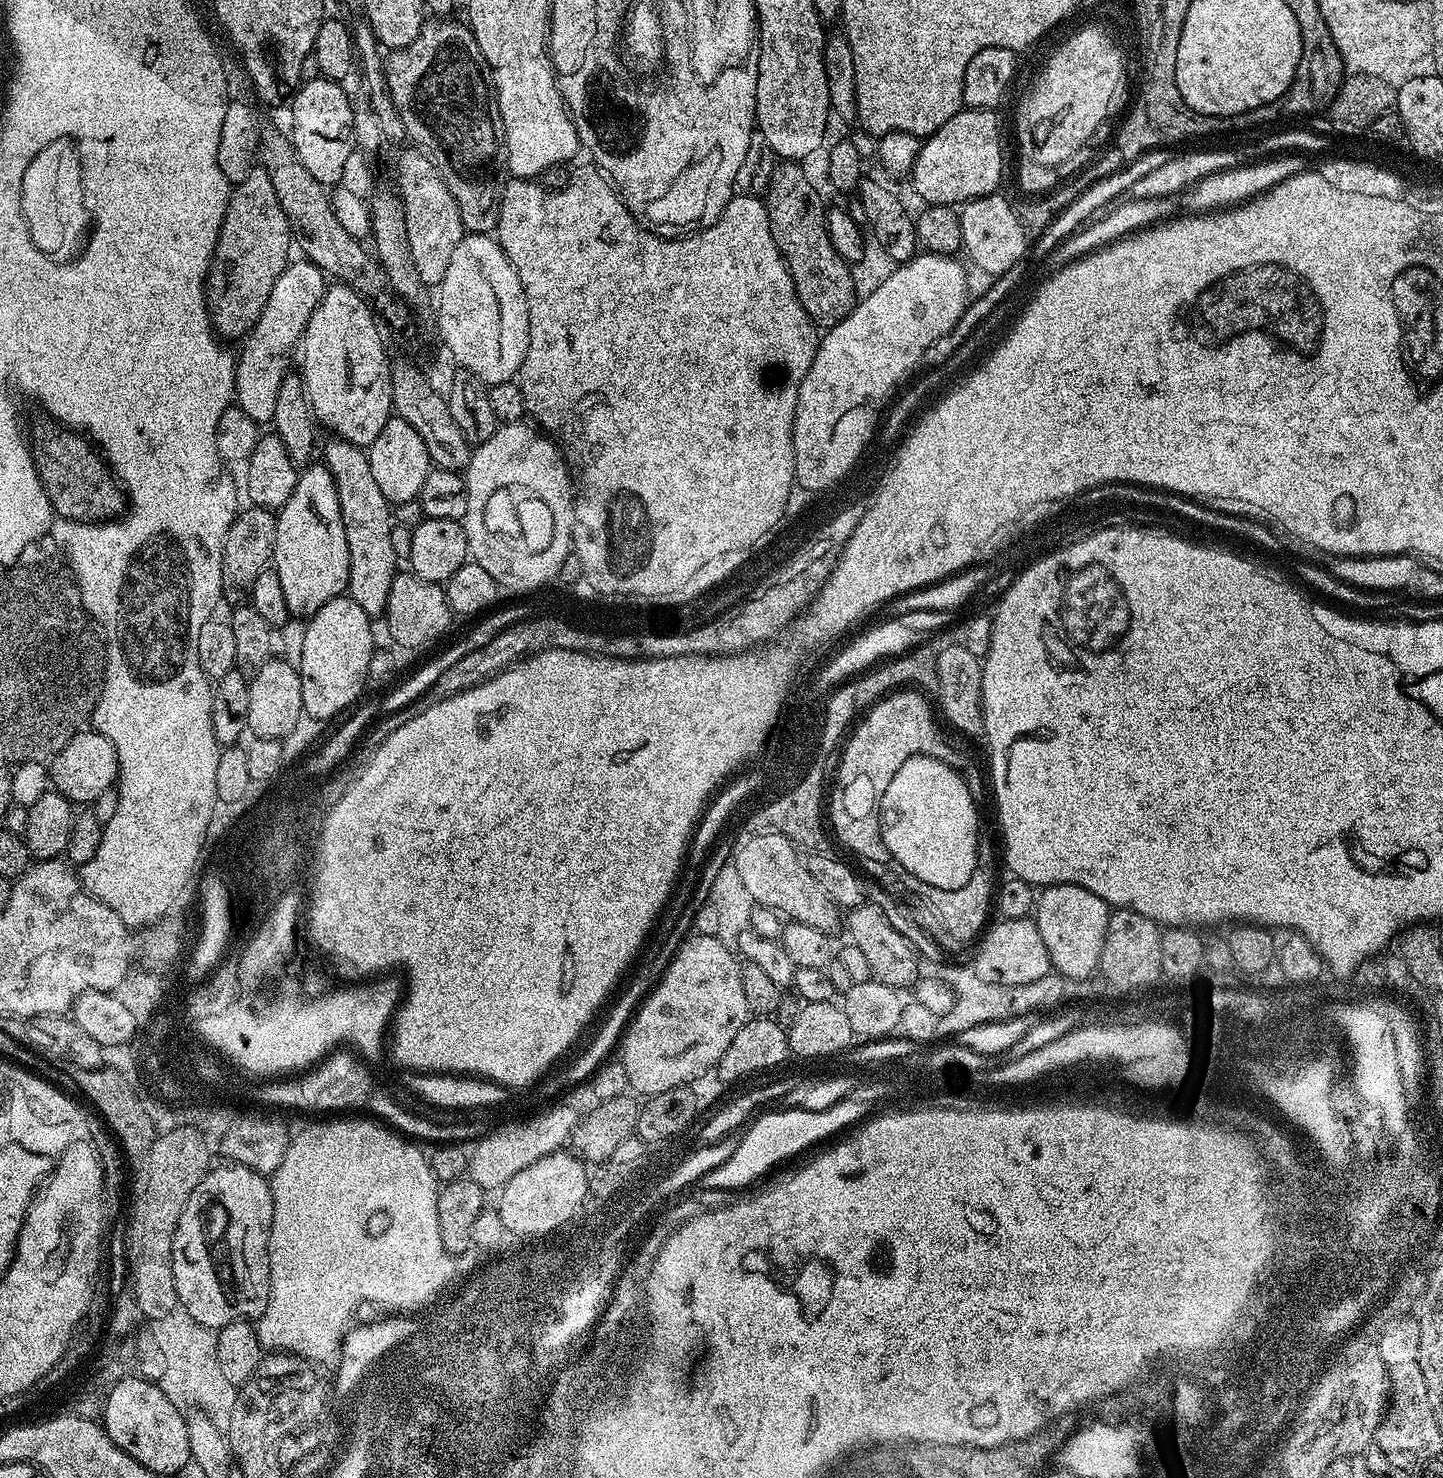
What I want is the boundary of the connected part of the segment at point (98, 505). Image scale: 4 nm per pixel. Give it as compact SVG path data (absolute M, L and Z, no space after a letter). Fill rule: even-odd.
M47 423L36 432L34 459L40 473L40 484L46 490L54 511L65 520L77 522L108 522L119 517L126 508L126 493L103 455L93 447L89 437Z

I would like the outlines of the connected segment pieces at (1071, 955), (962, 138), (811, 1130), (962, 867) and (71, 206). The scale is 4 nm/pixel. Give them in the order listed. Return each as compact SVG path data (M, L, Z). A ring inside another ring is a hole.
M1049 884L1036 897L1034 919L1038 926L1038 932L1042 934L1042 942L1046 942L1046 950L1052 959L1053 969L1059 975L1069 976L1075 980L1087 980L1100 967L1100 955L1102 954L1102 942L1106 942L1106 926L1108 925L1108 913L1110 905L1098 894L1090 894L1082 886L1073 884Z
M965 107L921 143L910 173L910 181L912 180L913 190L924 199L925 205L963 206L979 196L991 196L999 189L996 187L1004 176L1004 148L1000 145L1000 120L996 115L995 111L986 108Z
M845 1099L832 1105L825 1112L808 1112L806 1109L789 1107L786 1114L766 1114L752 1128L751 1135L741 1135L737 1149L721 1165L710 1170L702 1177L705 1189L745 1189L759 1181L765 1174L771 1173L777 1166L783 1165L787 1156L799 1157L808 1150L811 1142L824 1136L828 1126L838 1126L848 1113Z
M912 756L906 762L902 762L898 774L894 774L890 786L886 786L886 794L880 803L880 836L884 839L884 845L890 850L892 860L902 865L910 874L914 874L914 878L918 878L935 888L958 890L962 886L966 886L966 882L970 882L970 874L974 874L976 869L976 857L981 851L980 816L976 813L976 804L972 801L972 792L968 787L970 787L969 781L957 769L942 762L936 756Z
M72 133L48 141L25 164L23 172L26 178L20 182L19 189L19 210L26 234L34 237L32 224L36 224L36 229L44 228L43 236L52 236L48 244L64 244L66 251L79 256L86 254L90 228L87 187L83 183L85 166L82 147L82 141ZM76 232L80 232L79 239L76 239Z

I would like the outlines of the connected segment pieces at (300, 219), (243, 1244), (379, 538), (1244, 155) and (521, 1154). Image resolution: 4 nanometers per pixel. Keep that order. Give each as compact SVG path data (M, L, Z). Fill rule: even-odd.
M265 127L260 133L258 164L266 170L266 174L270 174L274 194L278 194L278 202L286 214L288 225L292 227L295 243L299 251L300 248L304 251L301 252L303 259L320 267L325 277L349 284L369 302L375 302L384 291L389 291L388 279L375 255L367 247L364 249L365 245L347 233L342 223L338 222L325 185L318 183L314 174L310 174L310 170L302 166L302 158L298 158L296 147L287 135L279 136L274 129ZM308 226L320 226L321 231L314 237L307 236Z
M231 1162L223 1166L213 1167L194 1186L194 1194L190 1194L190 1202L186 1202L182 1218L178 1218L172 1247L174 1286L181 1306L195 1322L215 1330L225 1328L230 1322L259 1320L270 1294L268 1239L272 1229L272 1189L261 1173Z
M332 438L329 441L324 448L322 463L330 470L334 478L334 486L338 490L338 506L342 510L342 526L346 530L346 546L350 550L350 578L348 579L347 595L351 596L354 602L358 602L362 610L366 610L368 617L380 618L383 617L386 602L390 598L390 586L398 574L394 545L390 543L390 534L394 527L394 508L382 494L382 489L374 479L367 451L357 444L351 444L339 438Z
M1288 130L1278 134L1272 134L1260 142L1254 142L1246 145L1243 150L1240 148L1232 148L1230 150L1198 150L1190 152L1182 156L1172 156L1163 166L1158 166L1151 174L1146 174L1139 182L1134 182L1134 185L1122 194L1118 194L1115 198L1110 198L1109 201L1099 207L1099 213L1110 214L1111 211L1118 210L1119 207L1127 202L1138 201L1142 199L1149 200L1154 197L1164 197L1176 195L1183 192L1194 182L1201 180L1208 176L1208 174L1221 172L1224 169L1233 168L1238 164L1245 163L1245 160L1257 160L1265 156L1273 156L1278 153L1285 152L1301 152L1309 154L1308 152L1318 152L1326 146L1325 138L1308 130Z
M556 1104L551 1106L550 1109L526 1120L512 1122L498 1129L494 1128L492 1131L489 1131L482 1138L482 1144L476 1150L476 1154L474 1154L474 1166L472 1166L472 1170L474 1170L474 1176L476 1176L476 1184L484 1190L503 1189L504 1184L514 1174L518 1174L519 1170L532 1165L540 1157L549 1156L558 1146L566 1144L571 1139L572 1132L579 1122L579 1117L580 1112L578 1110L569 1107L559 1107Z

